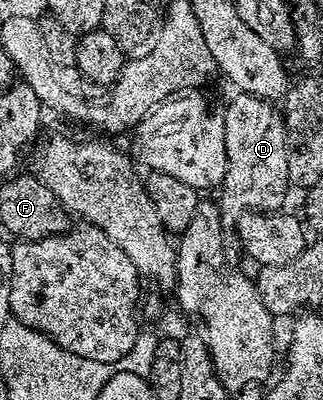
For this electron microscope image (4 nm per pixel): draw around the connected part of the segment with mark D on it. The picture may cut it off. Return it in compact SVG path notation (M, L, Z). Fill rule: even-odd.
M237 93L235 95L237 98L233 100L229 106L225 105L223 107L224 111L224 123L226 124L226 160L228 161L228 167L226 168L226 176L224 177L223 182L220 183L218 187L218 195L220 194L220 198L218 197L218 205L221 211L228 212L228 210L234 210L233 212L241 212L241 211L263 211L263 212L273 212L279 211L281 207L285 204L284 197L287 196L288 192L290 192L290 185L287 176L287 160L290 157L290 141L289 141L289 133L285 129L285 115L281 113L279 110L276 111L276 106L273 105L271 101L257 98L256 96L248 93Z

